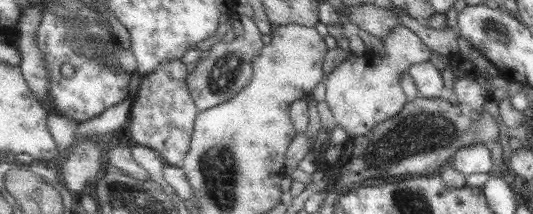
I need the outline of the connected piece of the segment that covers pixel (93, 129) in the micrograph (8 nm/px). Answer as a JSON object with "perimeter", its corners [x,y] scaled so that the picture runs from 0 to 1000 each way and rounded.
{"perimeter":[[[238,453],[227,481],[205,500],[186,547],[152,570],[144,598],[150,650],[171,631],[197,636],[199,621],[221,617],[242,579],[253,458]]]}

